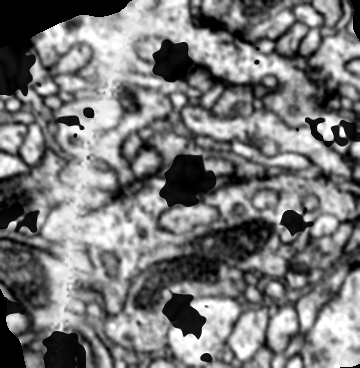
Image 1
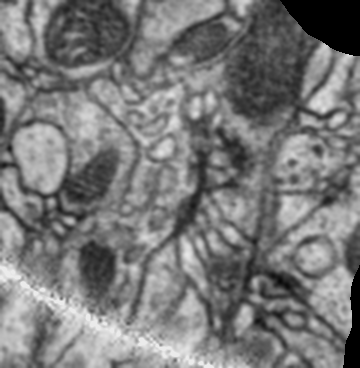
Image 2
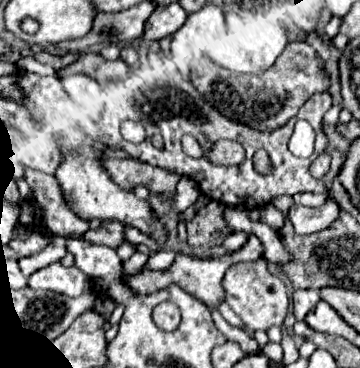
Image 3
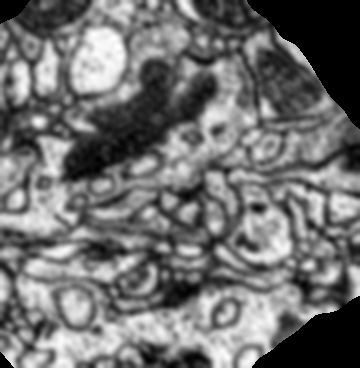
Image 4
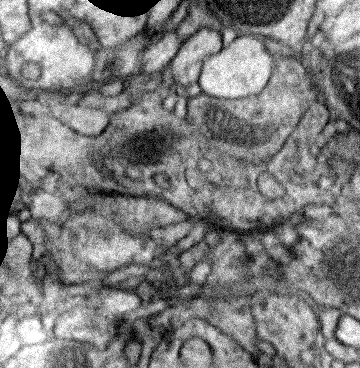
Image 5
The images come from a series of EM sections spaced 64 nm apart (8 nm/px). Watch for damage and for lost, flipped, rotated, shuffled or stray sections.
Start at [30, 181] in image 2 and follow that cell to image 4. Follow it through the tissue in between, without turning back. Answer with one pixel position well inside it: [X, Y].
[99, 64]

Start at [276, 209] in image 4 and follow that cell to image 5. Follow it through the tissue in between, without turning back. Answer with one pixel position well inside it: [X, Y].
[290, 324]

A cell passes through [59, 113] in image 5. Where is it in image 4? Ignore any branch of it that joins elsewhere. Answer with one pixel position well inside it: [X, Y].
[17, 199]

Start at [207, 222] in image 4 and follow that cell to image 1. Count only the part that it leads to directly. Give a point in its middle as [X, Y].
[132, 145]

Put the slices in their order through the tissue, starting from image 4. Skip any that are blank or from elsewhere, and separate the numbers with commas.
4, 1, 3, 5, 2

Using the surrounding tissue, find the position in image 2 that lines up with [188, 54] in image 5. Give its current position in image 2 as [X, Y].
[16, 200]

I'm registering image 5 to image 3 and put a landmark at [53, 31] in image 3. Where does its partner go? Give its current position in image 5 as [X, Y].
[55, 73]

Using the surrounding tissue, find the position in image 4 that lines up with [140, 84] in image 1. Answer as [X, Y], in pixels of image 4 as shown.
[228, 278]

